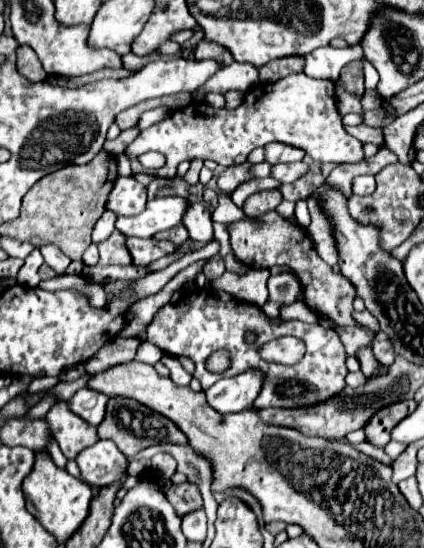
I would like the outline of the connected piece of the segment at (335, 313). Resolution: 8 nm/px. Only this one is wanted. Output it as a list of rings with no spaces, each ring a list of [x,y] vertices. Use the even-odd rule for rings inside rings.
[[[266,212],[258,218],[244,218],[238,222],[232,222],[228,226],[230,244],[236,254],[236,258],[248,266],[248,268],[272,268],[274,264],[286,264],[290,266],[302,284],[304,290],[304,302],[306,306],[318,314],[334,320],[338,326],[352,326],[356,324],[352,320],[352,300],[356,296],[356,290],[348,278],[344,278],[340,272],[334,272],[316,252],[314,242],[306,228],[288,222],[278,212]]]

